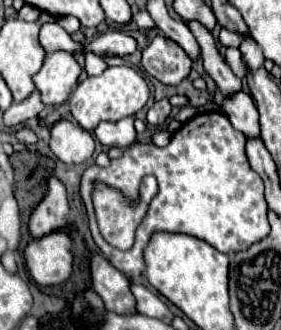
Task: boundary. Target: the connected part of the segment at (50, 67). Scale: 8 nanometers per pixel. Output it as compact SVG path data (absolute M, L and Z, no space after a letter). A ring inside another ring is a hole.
M69 51L47 53L41 71L33 77L45 105L61 105L69 99L81 75L81 65Z

